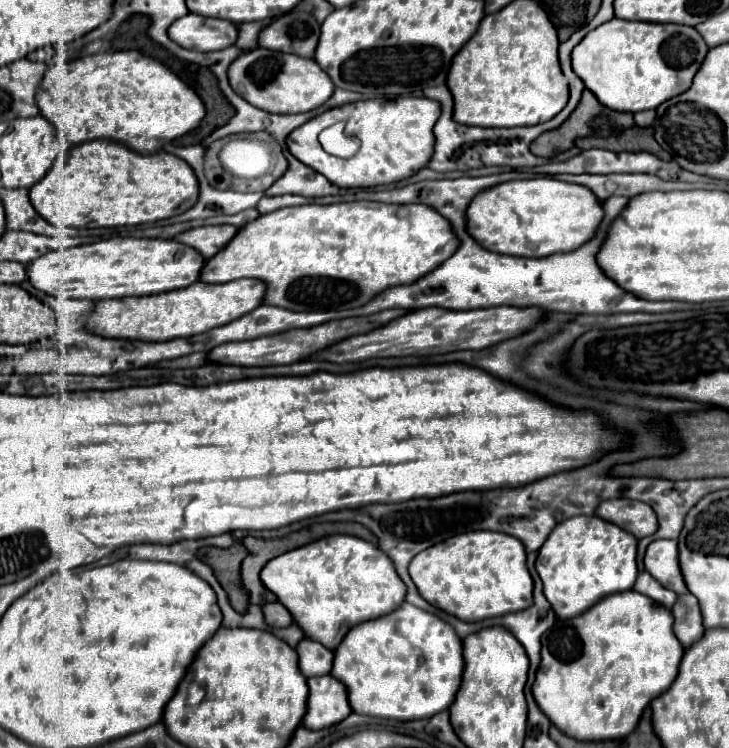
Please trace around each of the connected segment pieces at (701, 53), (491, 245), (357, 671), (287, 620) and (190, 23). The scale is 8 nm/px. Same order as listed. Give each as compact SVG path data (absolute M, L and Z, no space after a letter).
M611 19L603 23L599 29L589 31L583 37L583 41L573 49L571 59L573 59L573 71L583 79L587 89L591 89L605 107L620 112L637 113L645 109L655 109L667 99L687 91L707 51L709 47L707 43L703 43L703 37L699 35L699 31L695 31L695 27L677 23L643 23L643 21Z
M539 177L539 179L507 181L487 191L481 191L467 209L467 231L489 251L519 255L519 257L547 257L551 253L575 251L587 241L591 241L603 217L605 217L603 205L599 199L595 199L595 195L591 195L591 189L575 183Z
M403 603L391 615L355 625L333 653L335 661L331 675L347 687L349 703L353 711L359 715L397 719L397 721L433 717L451 707L463 675L463 645L455 629L449 623L435 617L433 613L427 613L411 603Z
M269 603L269 605L265 605L263 613L265 613L267 625L271 625L271 627L289 627L289 625L293 625L291 613L281 603Z
M189 13L169 27L169 37L185 49L209 53L235 45L239 29L237 25L223 19L199 17L195 13Z

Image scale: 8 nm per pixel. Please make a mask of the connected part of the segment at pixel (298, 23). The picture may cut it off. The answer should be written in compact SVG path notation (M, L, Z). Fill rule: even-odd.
M285 13L259 35L259 47L313 57L319 41L319 23L309 13Z

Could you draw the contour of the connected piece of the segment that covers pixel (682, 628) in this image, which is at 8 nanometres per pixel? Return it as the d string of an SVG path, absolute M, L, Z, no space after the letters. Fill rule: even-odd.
M691 593L679 595L679 599L671 611L675 617L673 631L683 647L689 647L691 643L695 643L697 639L703 637L703 633L705 633L703 617L701 617L699 601L695 599L695 595L691 595Z

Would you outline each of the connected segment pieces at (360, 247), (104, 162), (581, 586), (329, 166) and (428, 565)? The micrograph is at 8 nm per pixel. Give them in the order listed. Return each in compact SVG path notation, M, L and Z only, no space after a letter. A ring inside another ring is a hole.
M351 201L335 205L301 205L287 207L247 223L239 229L235 239L211 257L203 267L199 281L226 283L241 278L261 279L267 283L265 303L291 311L323 311L323 309L353 309L363 307L387 287L415 283L419 277L431 273L447 261L459 239L451 231L451 223L431 207L417 205L389 205L377 201Z
M95 139L75 145L65 161L55 161L53 169L29 189L29 199L43 219L57 227L121 227L155 223L181 215L195 205L199 197L199 183L193 169L177 155L159 151L153 155L141 155L109 139Z
M571 517L559 523L537 557L537 573L543 581L547 601L559 619L571 619L589 607L593 607L601 597L629 591L637 579L637 539L609 523L601 517Z
M385 97L385 99L369 99L355 101L335 109L329 109L299 129L295 129L287 137L289 151L311 169L319 171L337 187L377 187L389 185L403 179L413 177L431 161L433 153L433 127L439 119L439 103L427 97ZM343 121L345 133L355 135L361 141L359 151L349 159L339 159L327 155L327 151L319 143L319 133L333 123Z
M467 531L415 555L409 575L431 605L463 621L481 621L531 607L533 579L525 563L525 547L519 539L495 531Z

